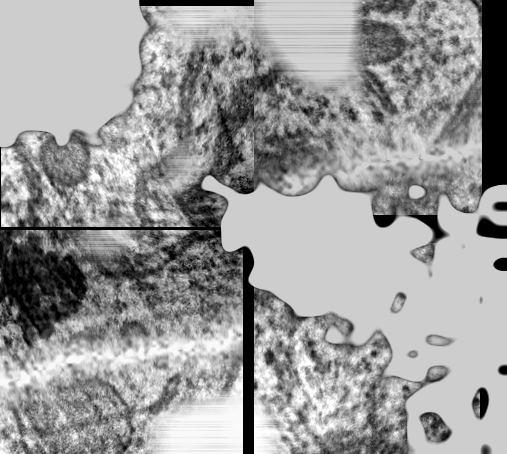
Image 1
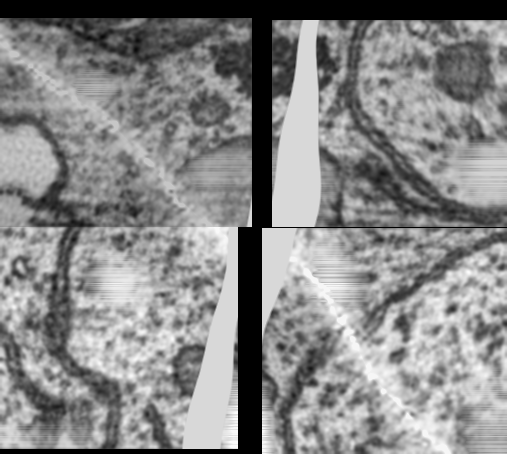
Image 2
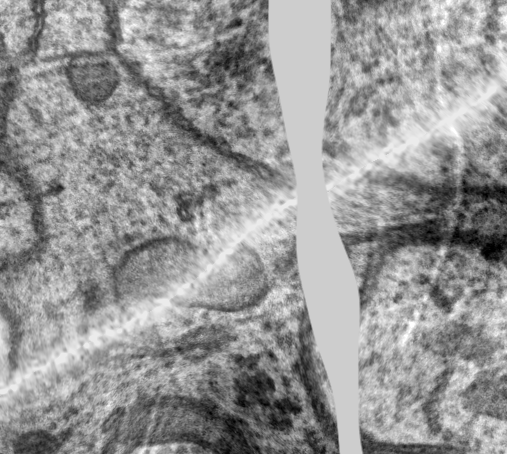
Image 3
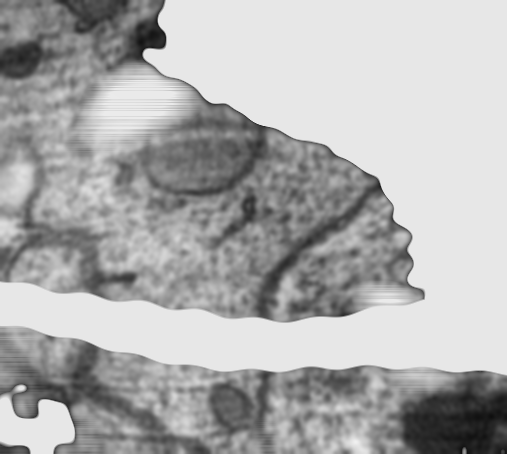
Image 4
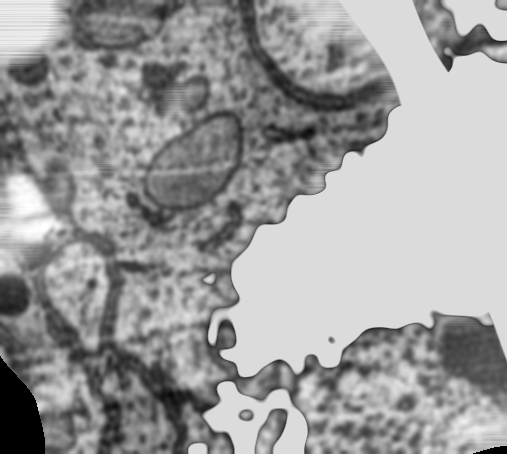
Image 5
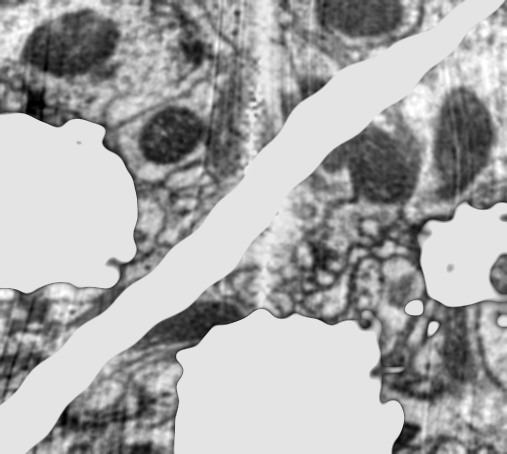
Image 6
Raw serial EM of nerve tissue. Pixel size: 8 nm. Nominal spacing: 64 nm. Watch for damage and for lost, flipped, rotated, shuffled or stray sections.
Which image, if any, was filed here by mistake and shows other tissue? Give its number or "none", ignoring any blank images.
6

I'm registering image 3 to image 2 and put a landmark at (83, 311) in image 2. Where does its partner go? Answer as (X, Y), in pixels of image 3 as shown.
(42, 163)

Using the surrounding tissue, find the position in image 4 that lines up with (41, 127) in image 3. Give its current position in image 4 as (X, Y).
(160, 386)

